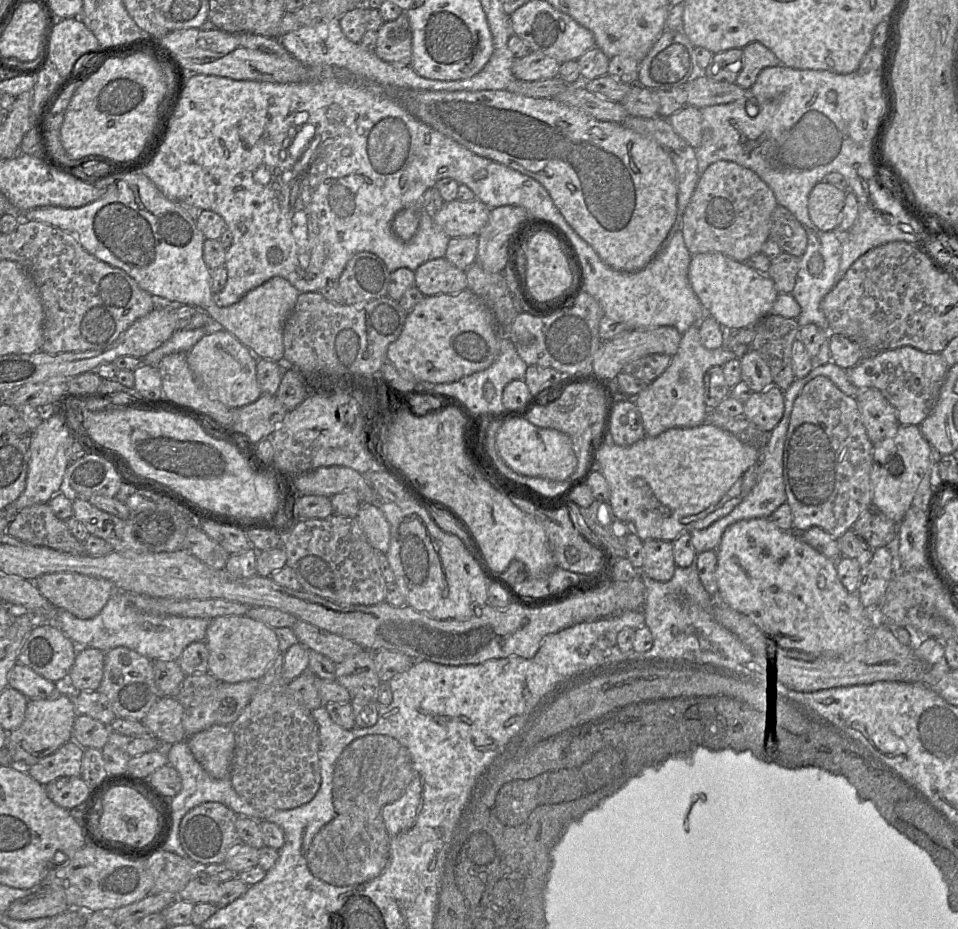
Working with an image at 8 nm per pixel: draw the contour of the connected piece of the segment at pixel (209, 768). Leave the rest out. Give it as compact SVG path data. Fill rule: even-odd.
M213 725L187 737L186 741L195 759L210 776L230 778L235 746L231 726Z

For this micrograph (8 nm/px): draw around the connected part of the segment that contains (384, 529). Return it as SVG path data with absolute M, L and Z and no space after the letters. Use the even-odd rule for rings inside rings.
M375 505L360 509L355 517L374 550L386 554L390 545L390 525L383 512Z

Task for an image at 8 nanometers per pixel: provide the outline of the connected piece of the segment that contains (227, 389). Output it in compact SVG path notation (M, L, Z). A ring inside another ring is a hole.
M213 328L188 352L187 363L208 392L225 406L235 409L258 400L262 391L256 377L256 356L231 333Z

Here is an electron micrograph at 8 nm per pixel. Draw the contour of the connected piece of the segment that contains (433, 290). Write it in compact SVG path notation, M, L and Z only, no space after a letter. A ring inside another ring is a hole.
M445 257L421 264L415 271L414 286L424 296L457 294L467 289L467 277L463 270L451 264Z

